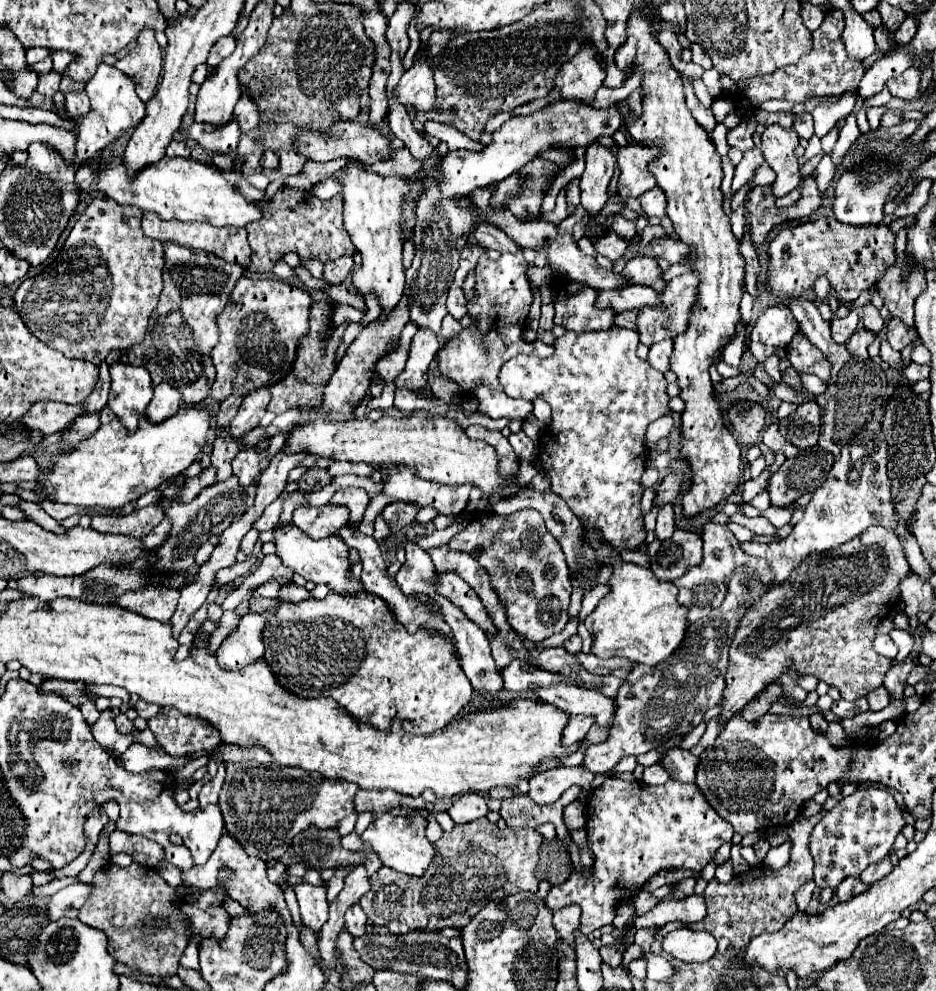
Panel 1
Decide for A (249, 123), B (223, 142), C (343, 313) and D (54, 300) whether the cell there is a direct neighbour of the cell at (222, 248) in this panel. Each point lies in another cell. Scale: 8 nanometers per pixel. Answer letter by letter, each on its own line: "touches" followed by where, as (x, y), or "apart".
A: apart
B: apart
C: apart
D: touches (143, 232)

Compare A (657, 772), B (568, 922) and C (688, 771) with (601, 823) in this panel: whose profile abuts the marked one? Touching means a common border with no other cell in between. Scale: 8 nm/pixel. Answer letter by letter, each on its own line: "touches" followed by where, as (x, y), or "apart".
A: touches (654, 785)
B: touches (577, 907)
C: touches (680, 780)

